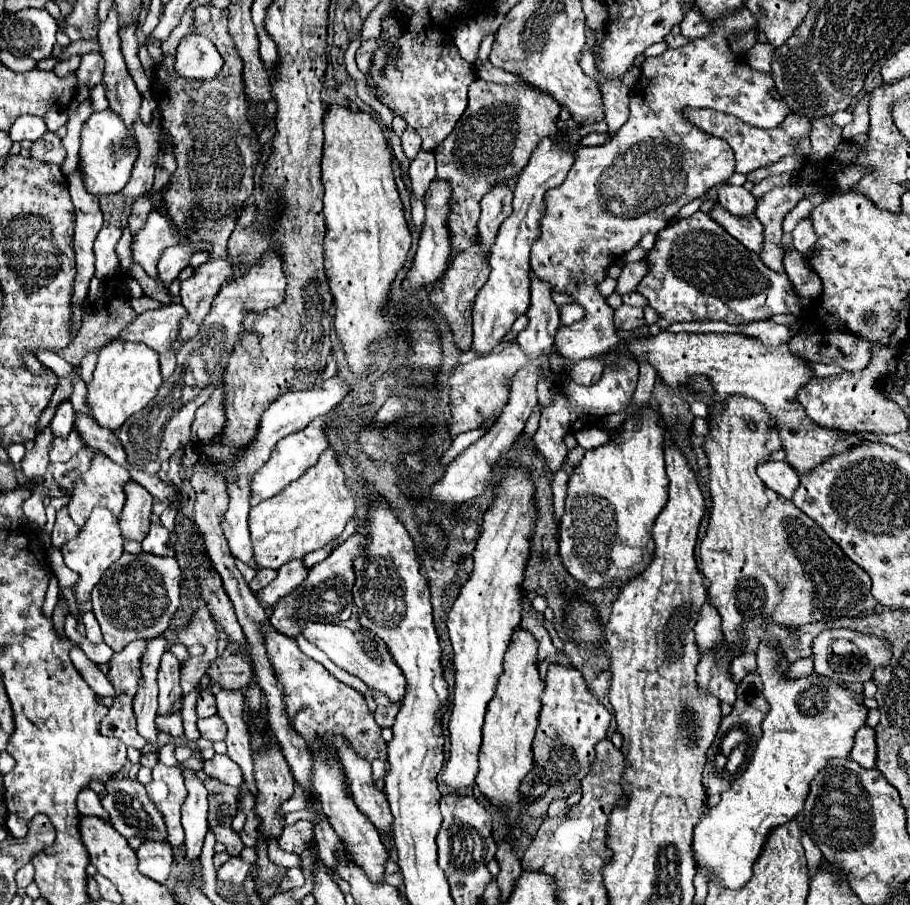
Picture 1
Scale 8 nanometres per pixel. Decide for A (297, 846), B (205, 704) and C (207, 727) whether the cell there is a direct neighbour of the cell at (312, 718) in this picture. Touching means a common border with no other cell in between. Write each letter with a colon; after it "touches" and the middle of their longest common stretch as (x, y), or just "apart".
A: apart
B: apart
C: apart

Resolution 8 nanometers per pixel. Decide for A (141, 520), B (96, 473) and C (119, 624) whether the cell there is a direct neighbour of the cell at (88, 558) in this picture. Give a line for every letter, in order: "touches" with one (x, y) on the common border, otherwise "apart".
A: touches (120, 527)
B: touches (93, 510)
C: touches (103, 574)

